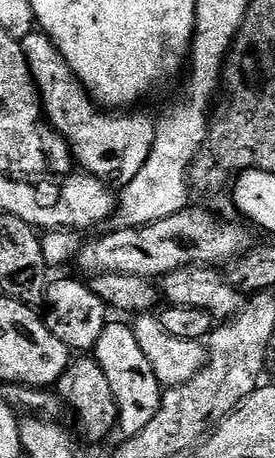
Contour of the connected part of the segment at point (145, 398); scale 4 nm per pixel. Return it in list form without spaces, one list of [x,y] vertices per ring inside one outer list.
[[[111,320],[104,331],[100,331],[100,339],[92,350],[92,356],[100,363],[100,367],[104,367],[104,376],[112,386],[112,395],[118,404],[117,432],[122,432],[123,438],[140,435],[140,431],[144,431],[144,427],[156,419],[164,389],[158,384],[144,351],[140,351],[133,328],[127,322],[125,325],[122,321]]]

